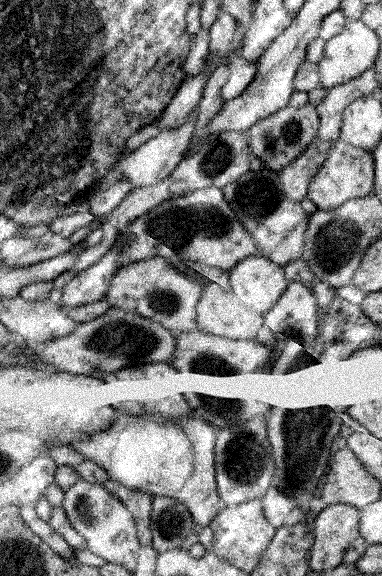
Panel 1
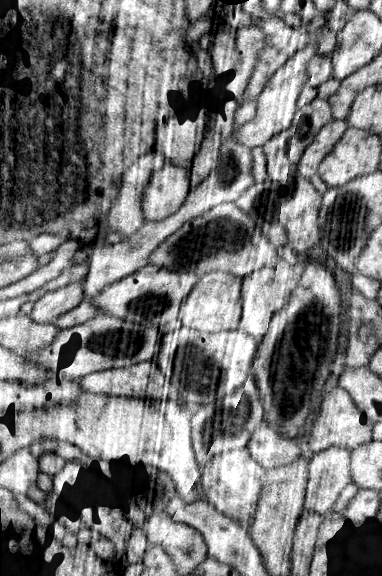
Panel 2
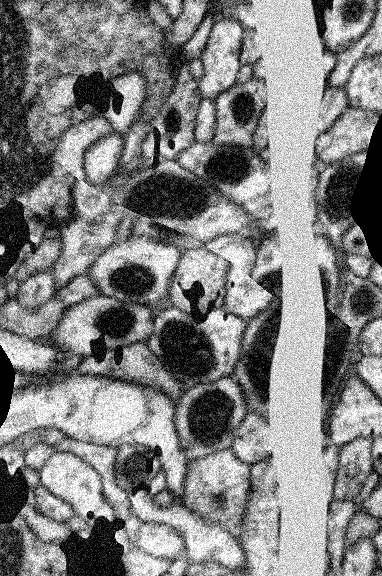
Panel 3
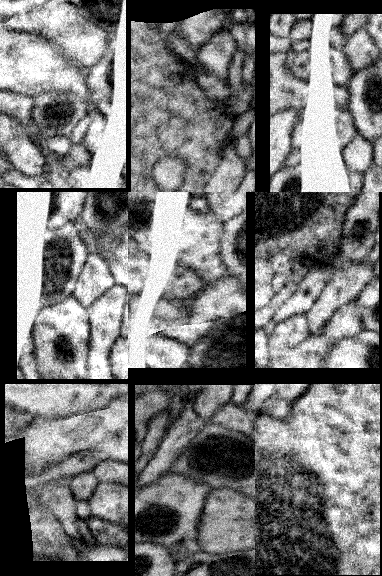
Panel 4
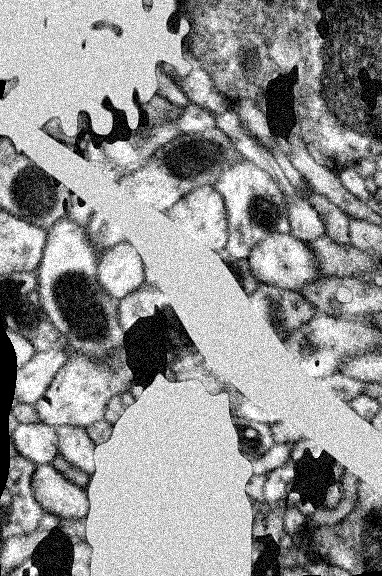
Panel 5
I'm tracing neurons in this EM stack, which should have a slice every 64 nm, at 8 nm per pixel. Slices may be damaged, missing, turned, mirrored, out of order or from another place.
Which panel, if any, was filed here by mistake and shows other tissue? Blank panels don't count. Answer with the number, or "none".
none

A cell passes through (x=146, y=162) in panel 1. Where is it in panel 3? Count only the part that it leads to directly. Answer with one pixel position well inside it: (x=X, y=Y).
(x=102, y=161)

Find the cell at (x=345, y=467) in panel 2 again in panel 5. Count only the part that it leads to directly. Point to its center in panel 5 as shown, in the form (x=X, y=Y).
(x=72, y=446)

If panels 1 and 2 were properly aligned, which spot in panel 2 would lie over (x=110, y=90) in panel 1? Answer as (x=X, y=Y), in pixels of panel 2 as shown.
(x=101, y=101)

